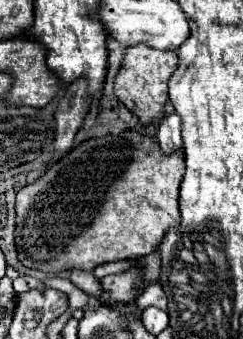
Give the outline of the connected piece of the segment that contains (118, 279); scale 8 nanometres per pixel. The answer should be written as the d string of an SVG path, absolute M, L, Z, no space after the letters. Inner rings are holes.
M154 251L146 257L134 259L130 269L104 277L102 279L104 299L132 303L150 283L158 281L160 265L162 265L162 257L158 251Z

